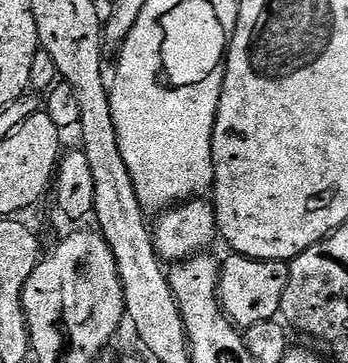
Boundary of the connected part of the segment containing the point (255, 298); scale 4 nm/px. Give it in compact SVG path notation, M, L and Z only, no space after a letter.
M228 253L228 258L222 259L219 267L219 307L224 314L240 328L246 328L253 324L261 324L261 320L275 318L281 308L281 300L285 296L285 284L289 280L290 265L285 262L273 260L257 260L247 258L244 254Z

